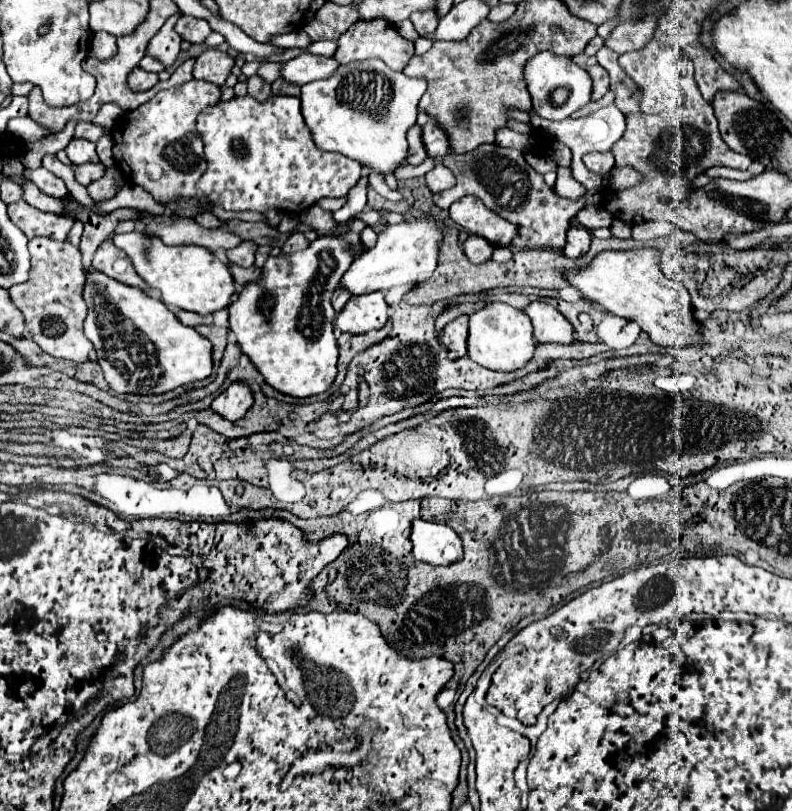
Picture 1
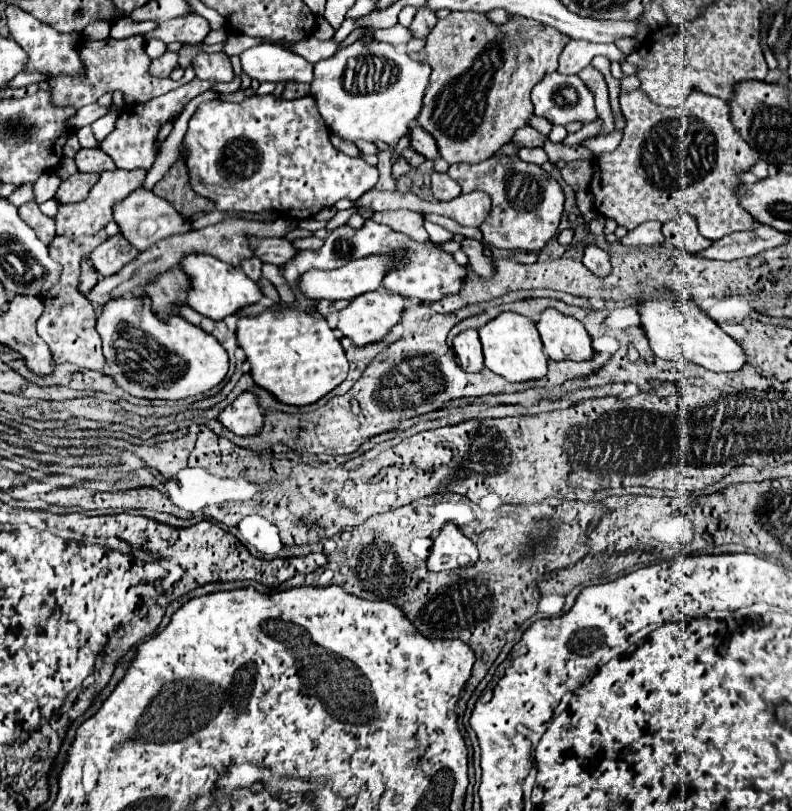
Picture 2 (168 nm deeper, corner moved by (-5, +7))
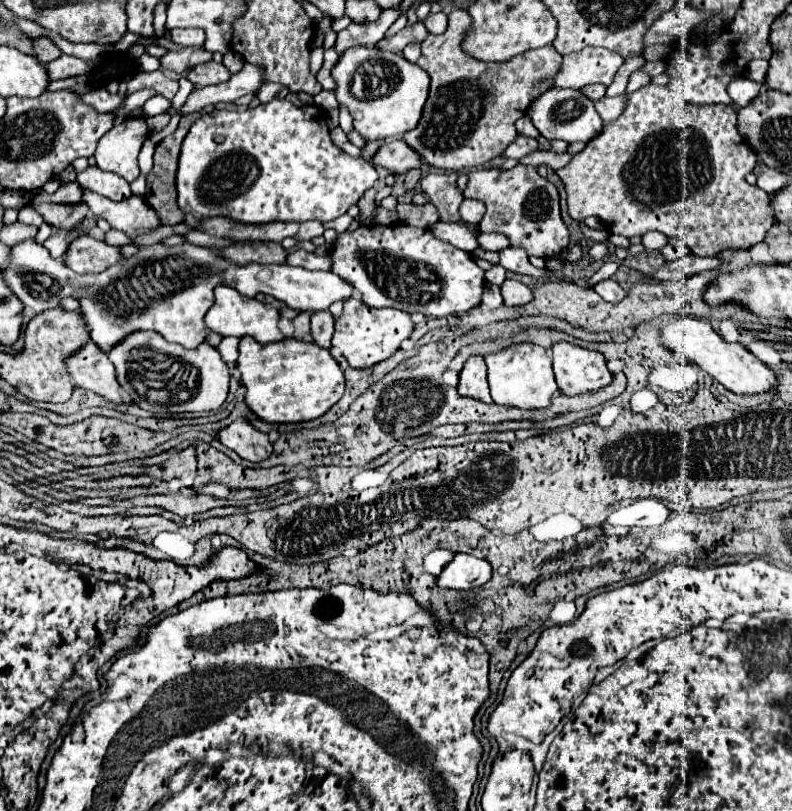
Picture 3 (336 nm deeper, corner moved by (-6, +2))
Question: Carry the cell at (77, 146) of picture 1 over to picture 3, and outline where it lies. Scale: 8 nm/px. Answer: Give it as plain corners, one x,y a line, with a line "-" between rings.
88,167
86,171
78,173
78,183
80,183
80,187
100,193
102,197
112,199
112,201
128,199
132,195
126,179
120,179
120,175
116,175
116,173
100,171
98,167

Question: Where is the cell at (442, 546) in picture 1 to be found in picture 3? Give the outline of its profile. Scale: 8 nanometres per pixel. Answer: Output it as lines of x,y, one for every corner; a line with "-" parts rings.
456,553
454,561
446,565
442,575
438,577
438,587
468,591
482,587
486,581
490,581
490,577
492,577
492,567
488,561
466,553

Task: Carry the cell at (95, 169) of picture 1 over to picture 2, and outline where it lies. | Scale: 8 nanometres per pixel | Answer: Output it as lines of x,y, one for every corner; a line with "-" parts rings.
73,174
71,178
67,178
65,182
61,182
55,198
61,204
71,204
71,202
81,202
83,198
87,198
91,186
99,180
97,174

